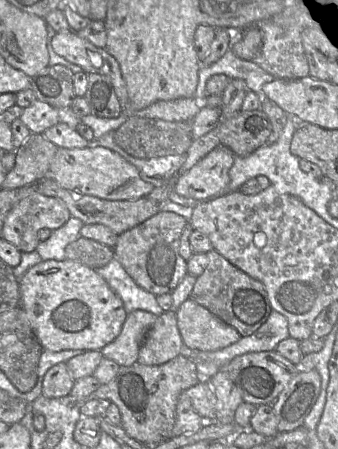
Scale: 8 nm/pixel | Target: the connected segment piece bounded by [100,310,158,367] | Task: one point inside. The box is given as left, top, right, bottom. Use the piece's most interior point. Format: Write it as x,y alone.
124,350

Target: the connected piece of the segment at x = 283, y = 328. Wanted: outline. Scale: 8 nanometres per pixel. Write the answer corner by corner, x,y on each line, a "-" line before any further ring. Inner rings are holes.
272,310
266,322
252,335
241,337
237,342
213,352
192,351
191,360
213,362
224,368
237,356
275,351
277,345
287,338
290,338
287,318

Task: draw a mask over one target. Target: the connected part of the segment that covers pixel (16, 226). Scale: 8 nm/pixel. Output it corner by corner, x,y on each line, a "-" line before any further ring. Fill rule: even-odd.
34,191
21,199
8,213
2,238
16,246
22,253
33,252
41,242
38,238
41,229
58,229
71,217
61,199

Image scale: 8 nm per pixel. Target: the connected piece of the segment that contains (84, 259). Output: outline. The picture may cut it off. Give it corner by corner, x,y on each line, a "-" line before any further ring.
80,237
66,247
66,258
97,269
108,264
114,257
114,250
95,240

